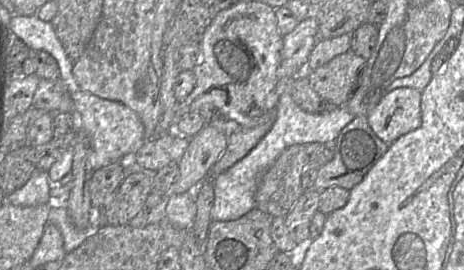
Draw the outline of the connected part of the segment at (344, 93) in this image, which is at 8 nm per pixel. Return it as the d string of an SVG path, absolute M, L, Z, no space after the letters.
M351 50L308 73L310 86L330 107L343 107L357 88L366 61Z

